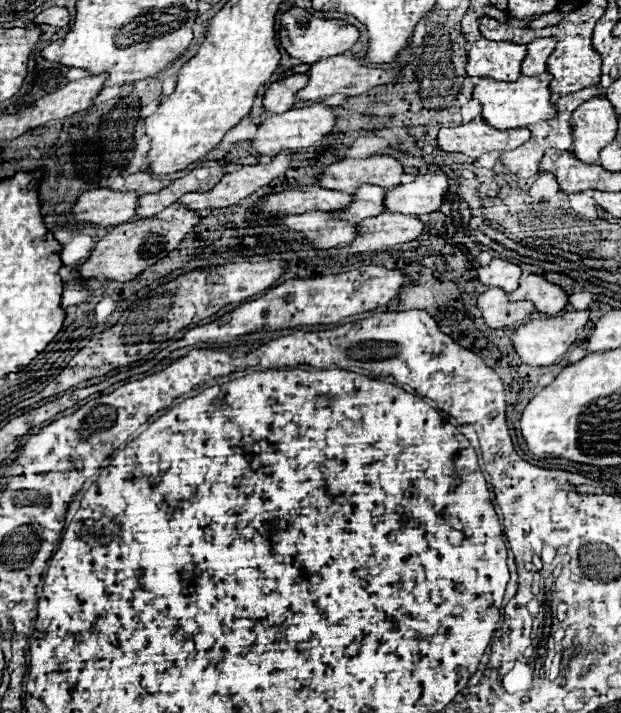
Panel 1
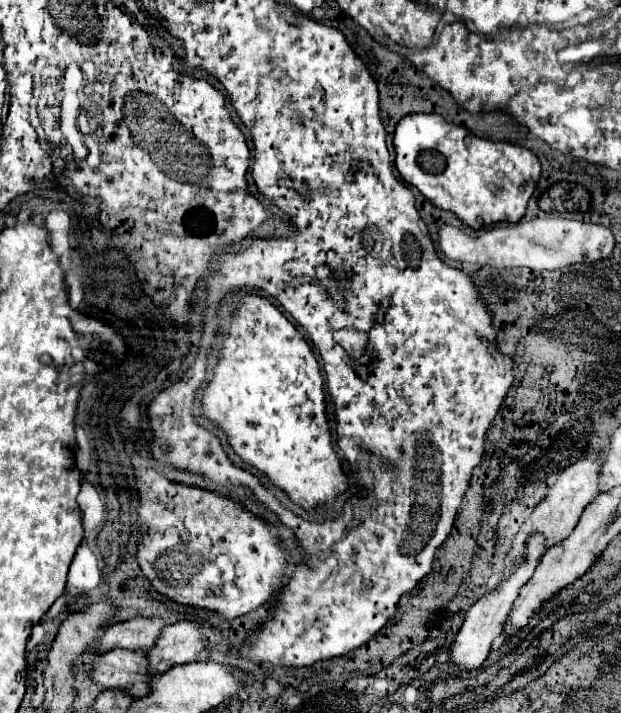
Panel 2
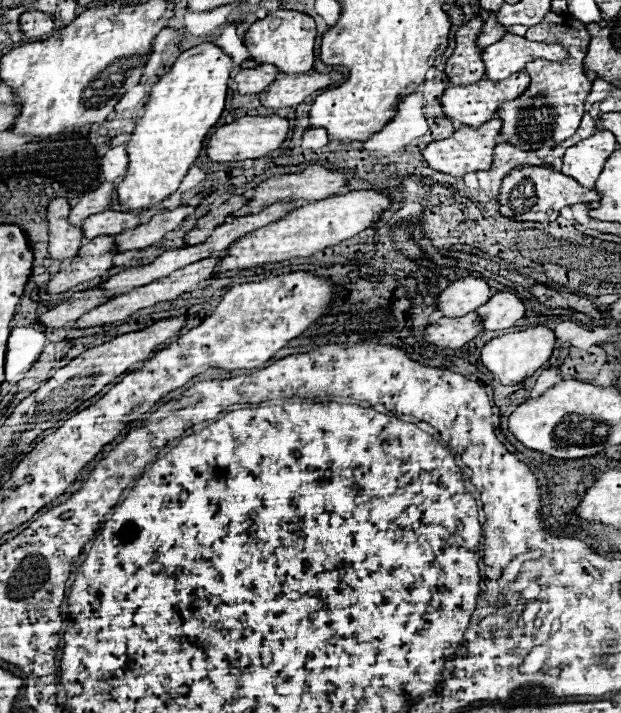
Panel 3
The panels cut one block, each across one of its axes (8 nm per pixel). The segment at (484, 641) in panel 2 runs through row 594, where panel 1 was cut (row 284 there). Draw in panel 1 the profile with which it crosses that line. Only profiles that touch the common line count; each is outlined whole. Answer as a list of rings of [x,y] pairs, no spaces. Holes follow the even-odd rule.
[[[494,258],[488,266],[478,270],[478,280],[482,284],[486,284],[488,288],[502,288],[504,292],[516,290],[520,276],[522,276],[520,266],[498,258]]]

